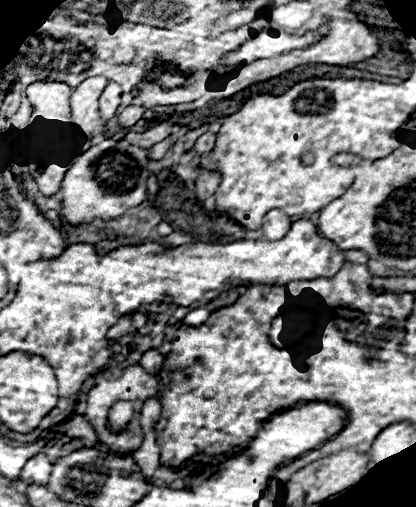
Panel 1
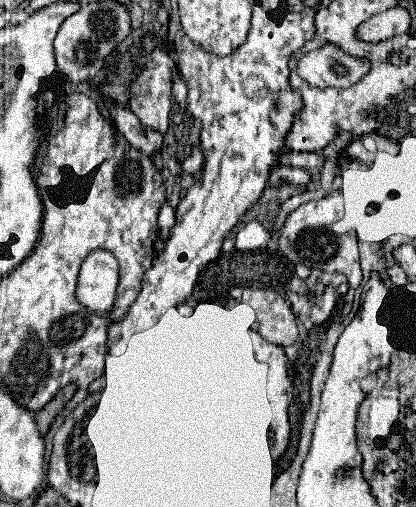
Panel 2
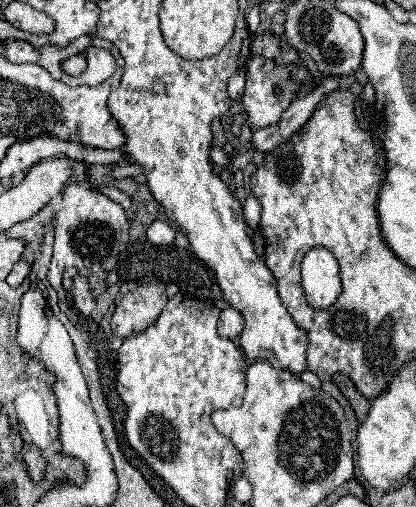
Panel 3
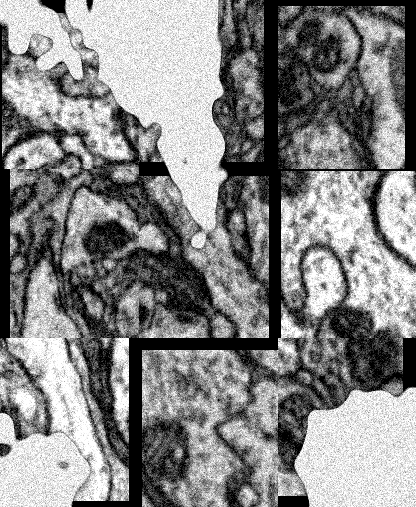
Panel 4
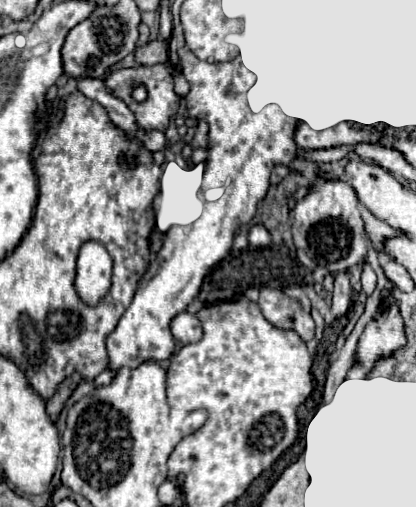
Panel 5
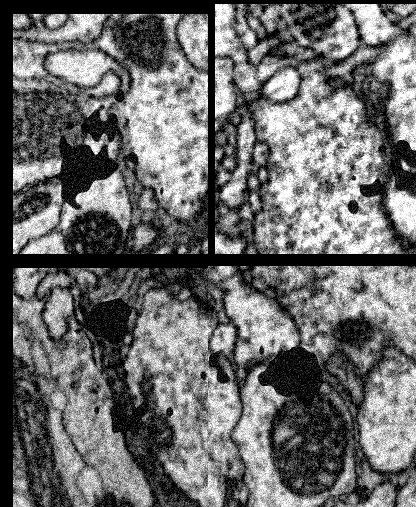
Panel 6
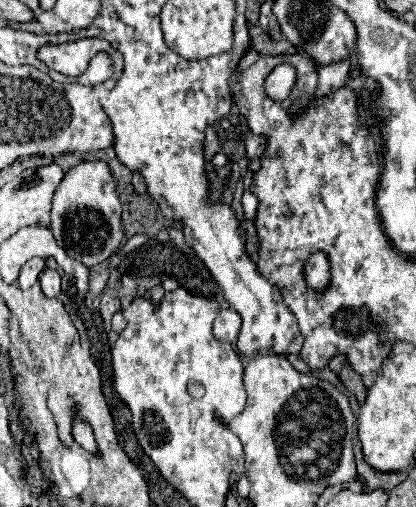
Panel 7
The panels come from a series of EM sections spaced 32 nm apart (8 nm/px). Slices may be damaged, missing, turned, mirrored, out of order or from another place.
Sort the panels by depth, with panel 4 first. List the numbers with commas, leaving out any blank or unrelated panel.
4, 2, 3, 5, 1, 7, 6

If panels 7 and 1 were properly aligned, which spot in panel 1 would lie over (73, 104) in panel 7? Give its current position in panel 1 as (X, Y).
(6, 241)

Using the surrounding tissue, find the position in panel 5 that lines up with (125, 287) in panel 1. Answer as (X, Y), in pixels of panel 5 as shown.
(233, 166)

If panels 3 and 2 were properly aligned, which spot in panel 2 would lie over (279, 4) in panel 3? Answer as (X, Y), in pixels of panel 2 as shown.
(138, 0)

